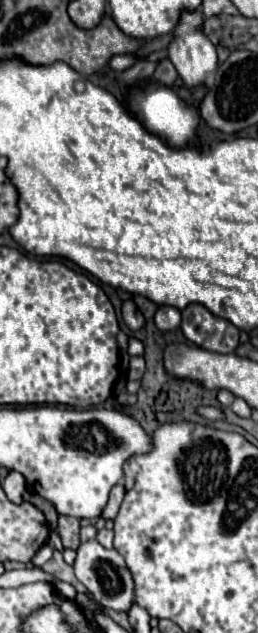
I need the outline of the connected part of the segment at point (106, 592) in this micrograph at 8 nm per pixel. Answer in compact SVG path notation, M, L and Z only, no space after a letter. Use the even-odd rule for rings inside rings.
M88 540L78 546L76 560L74 560L74 574L76 578L88 588L88 592L94 596L94 600L104 606L118 612L126 612L130 604L134 604L134 580L130 570L126 568L126 562L122 556L112 548L104 548L96 540Z

